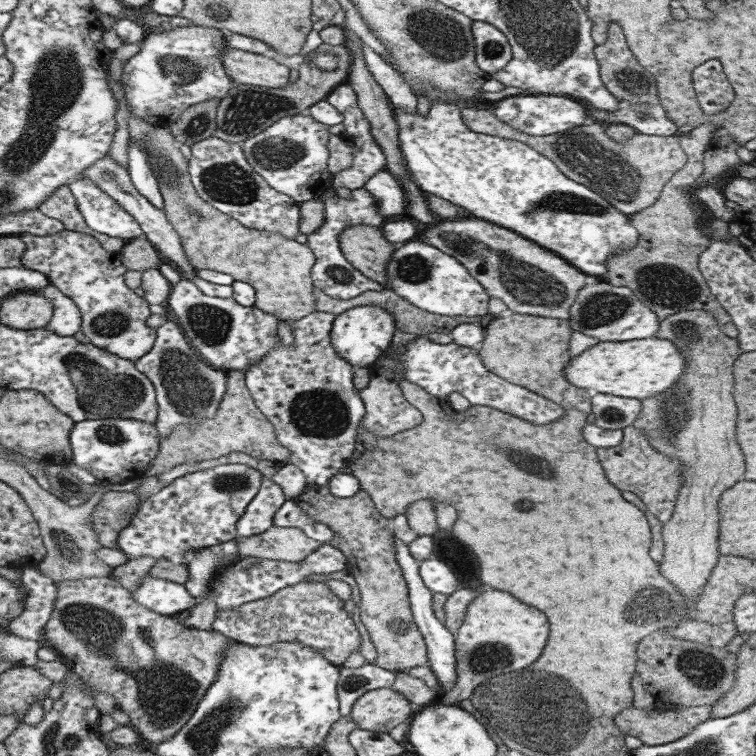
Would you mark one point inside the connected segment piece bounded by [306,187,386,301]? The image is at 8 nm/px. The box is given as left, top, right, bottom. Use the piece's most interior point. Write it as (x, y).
(332, 274)

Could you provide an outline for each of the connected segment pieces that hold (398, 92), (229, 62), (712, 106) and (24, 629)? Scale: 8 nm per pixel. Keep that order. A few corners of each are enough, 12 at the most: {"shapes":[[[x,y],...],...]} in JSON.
{"shapes":[[[368,45],[361,51],[393,108],[415,113],[409,82]],[[226,49],[226,74],[238,84],[286,88],[291,69],[250,51]],[[716,58],[691,77],[707,115],[725,111],[735,99]],[[38,566],[24,567],[29,594],[8,630],[41,648],[57,586]]]}

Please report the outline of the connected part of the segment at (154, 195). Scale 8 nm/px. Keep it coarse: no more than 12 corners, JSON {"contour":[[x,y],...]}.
{"contour":[[129,142],[129,175],[136,190],[163,210],[164,201],[148,155]]}

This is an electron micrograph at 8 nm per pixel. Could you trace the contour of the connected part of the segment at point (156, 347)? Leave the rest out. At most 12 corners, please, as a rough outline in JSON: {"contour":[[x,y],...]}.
{"contour":[[178,323],[158,327],[134,362],[155,388],[167,436],[216,414],[227,374]]}

